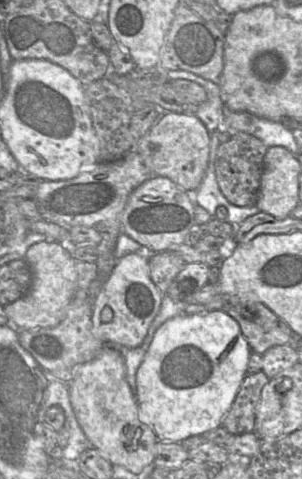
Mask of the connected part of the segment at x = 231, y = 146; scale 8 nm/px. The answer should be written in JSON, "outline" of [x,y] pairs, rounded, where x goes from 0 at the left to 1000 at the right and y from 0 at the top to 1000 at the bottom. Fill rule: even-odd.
{"outline":[[[788,276],[728,301],[712,336],[715,374],[735,405],[772,428],[844,430],[884,311],[887,307],[861,290],[811,276]]]}

